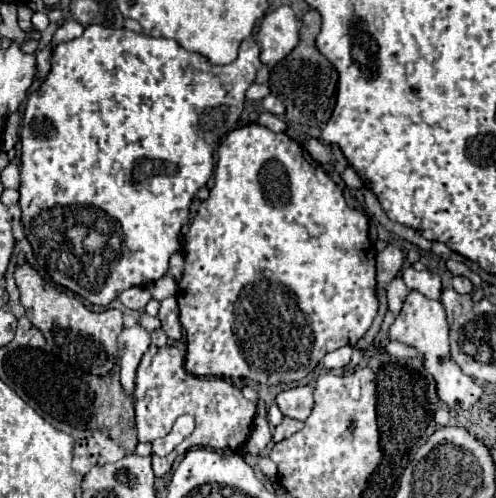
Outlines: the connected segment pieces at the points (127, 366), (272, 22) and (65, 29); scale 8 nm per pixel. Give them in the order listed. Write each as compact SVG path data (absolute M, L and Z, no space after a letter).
M136 324L132 328L124 328L118 336L118 348L120 348L120 382L128 394L134 392L134 376L136 368L140 364L142 354L150 346L150 332Z
M280 6L278 10L266 14L262 18L258 30L260 42L260 60L266 66L276 66L282 58L286 58L300 42L298 38L298 22L290 6Z
M76 20L64 22L64 24L56 30L56 34L54 34L54 38L52 38L52 50L54 50L58 44L62 44L62 42L70 42L70 40L74 40L74 38L80 38L82 32L84 32L84 28L82 28Z

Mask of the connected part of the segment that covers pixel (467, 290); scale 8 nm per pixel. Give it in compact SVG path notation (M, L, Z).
M454 276L452 278L452 288L458 292L458 294L472 294L472 282L464 276Z

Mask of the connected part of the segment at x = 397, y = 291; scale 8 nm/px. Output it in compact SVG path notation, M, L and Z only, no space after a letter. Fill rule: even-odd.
M398 274L398 276L386 286L386 296L388 296L388 308L390 308L390 312L394 312L394 314L400 312L406 294L408 294L408 288L406 288L402 276Z

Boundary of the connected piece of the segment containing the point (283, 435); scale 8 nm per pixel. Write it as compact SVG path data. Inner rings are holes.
M284 418L272 432L272 440L274 442L280 442L280 440L286 440L290 438L292 434L296 434L298 430L302 430L302 422L300 420L292 420L292 418Z

